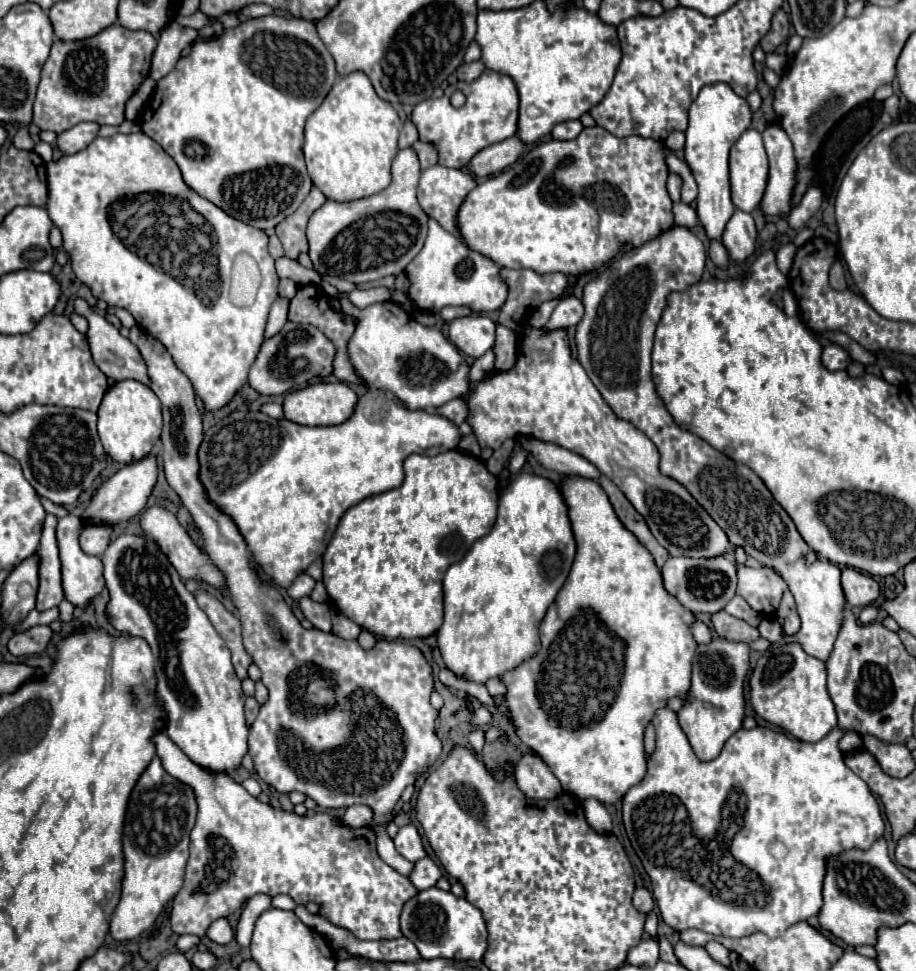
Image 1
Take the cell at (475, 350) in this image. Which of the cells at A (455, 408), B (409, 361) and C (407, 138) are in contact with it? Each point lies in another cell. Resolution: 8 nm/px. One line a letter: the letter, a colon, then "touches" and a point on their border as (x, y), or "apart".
A: apart
B: touches (455, 346)
C: apart

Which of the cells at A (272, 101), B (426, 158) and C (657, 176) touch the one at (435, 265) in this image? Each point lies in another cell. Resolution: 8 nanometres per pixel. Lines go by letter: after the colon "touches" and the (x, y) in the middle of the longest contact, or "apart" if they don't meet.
A: apart
B: apart
C: touches (480, 253)

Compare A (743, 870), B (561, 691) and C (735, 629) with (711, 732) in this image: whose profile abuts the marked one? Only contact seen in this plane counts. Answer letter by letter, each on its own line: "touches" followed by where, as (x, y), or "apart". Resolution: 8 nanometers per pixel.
A: touches (692, 747)
B: touches (691, 671)
C: touches (732, 640)

